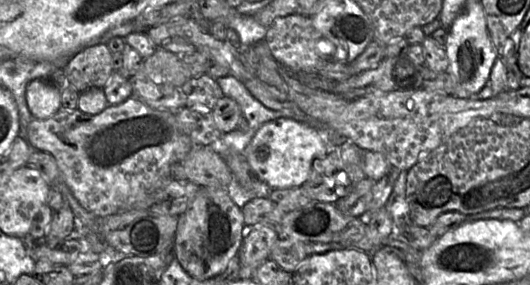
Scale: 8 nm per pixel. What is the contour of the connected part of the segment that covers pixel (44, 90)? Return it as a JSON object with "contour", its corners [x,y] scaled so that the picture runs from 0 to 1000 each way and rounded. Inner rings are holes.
{"contour":[[[68,277],[51,302],[49,358],[60,411],[83,421],[115,382],[115,323],[94,284]]]}

